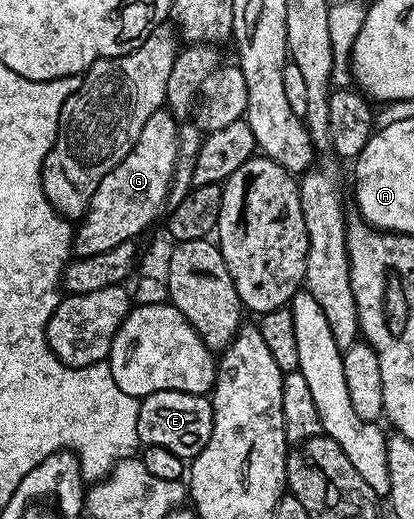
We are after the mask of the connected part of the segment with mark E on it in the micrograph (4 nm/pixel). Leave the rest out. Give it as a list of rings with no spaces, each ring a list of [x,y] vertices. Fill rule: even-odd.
[[[179,391],[152,393],[138,403],[138,442],[160,445],[160,449],[168,449],[184,461],[193,461],[212,437],[213,420],[214,404],[207,396]]]

